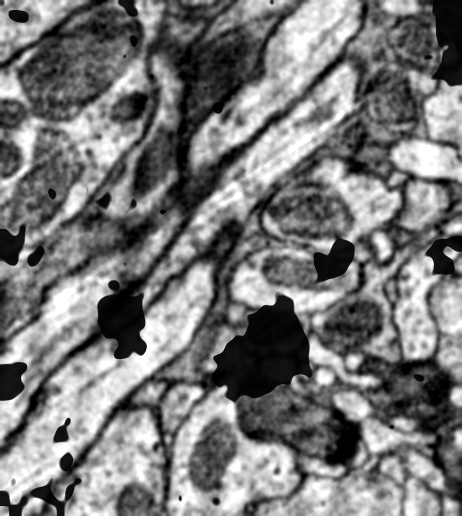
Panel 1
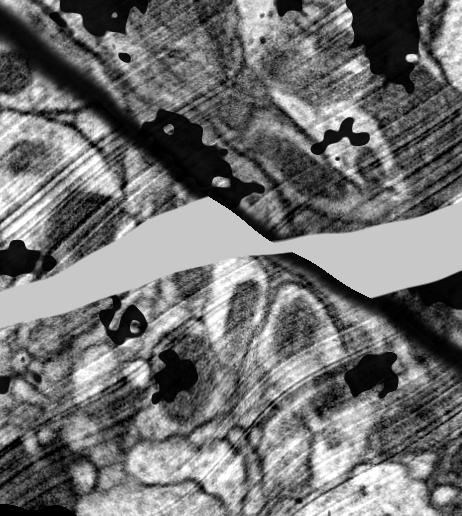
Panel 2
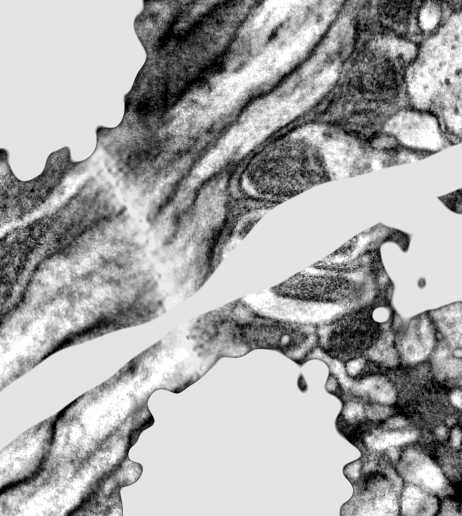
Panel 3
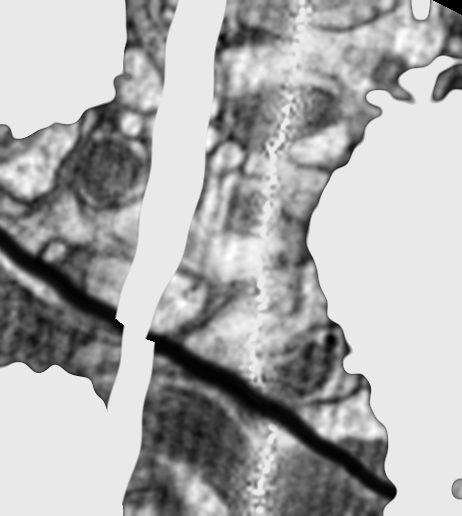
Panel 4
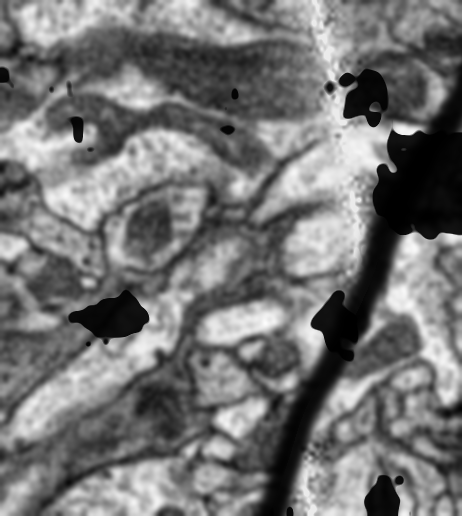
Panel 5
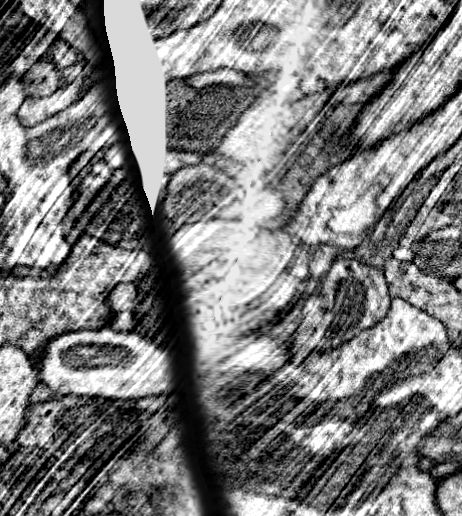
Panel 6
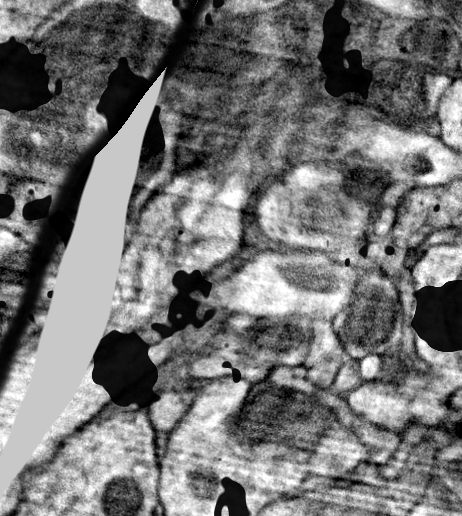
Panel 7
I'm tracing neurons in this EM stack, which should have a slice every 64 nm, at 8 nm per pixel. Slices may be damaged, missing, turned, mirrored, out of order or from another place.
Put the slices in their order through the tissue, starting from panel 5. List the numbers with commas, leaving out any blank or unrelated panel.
5, 6, 4, 7, 2, 1, 3

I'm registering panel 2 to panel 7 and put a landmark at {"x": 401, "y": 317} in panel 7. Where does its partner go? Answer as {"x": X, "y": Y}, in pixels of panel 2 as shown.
{"x": 180, "y": 431}

